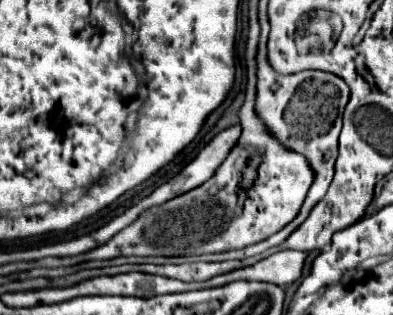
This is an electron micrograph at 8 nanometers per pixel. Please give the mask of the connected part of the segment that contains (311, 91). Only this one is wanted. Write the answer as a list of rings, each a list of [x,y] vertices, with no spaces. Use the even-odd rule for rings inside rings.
[[[260,16],[260,26],[262,26],[262,36],[260,36],[260,46],[258,46],[258,98],[256,98],[256,112],[266,120],[266,124],[270,124],[274,136],[290,150],[296,150],[300,154],[304,154],[314,172],[316,172],[316,180],[304,200],[304,206],[300,210],[300,214],[288,224],[284,226],[280,232],[276,232],[274,236],[266,238],[264,242],[258,242],[254,246],[248,246],[250,256],[262,254],[272,246],[280,246],[310,214],[310,210],[324,198],[332,176],[334,176],[334,162],[338,156],[338,134],[342,128],[342,112],[344,106],[350,100],[350,88],[348,84],[332,74],[332,72],[320,72],[320,70],[304,70],[304,72],[296,72],[294,76],[280,76],[270,64],[268,64],[268,32],[270,32],[270,24],[268,24],[268,16]]]

